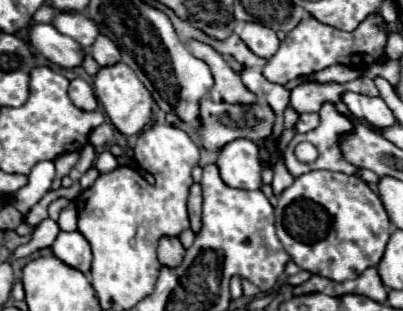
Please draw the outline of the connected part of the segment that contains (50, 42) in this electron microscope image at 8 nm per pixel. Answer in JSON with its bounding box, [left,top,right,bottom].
[28,23,84,67]

